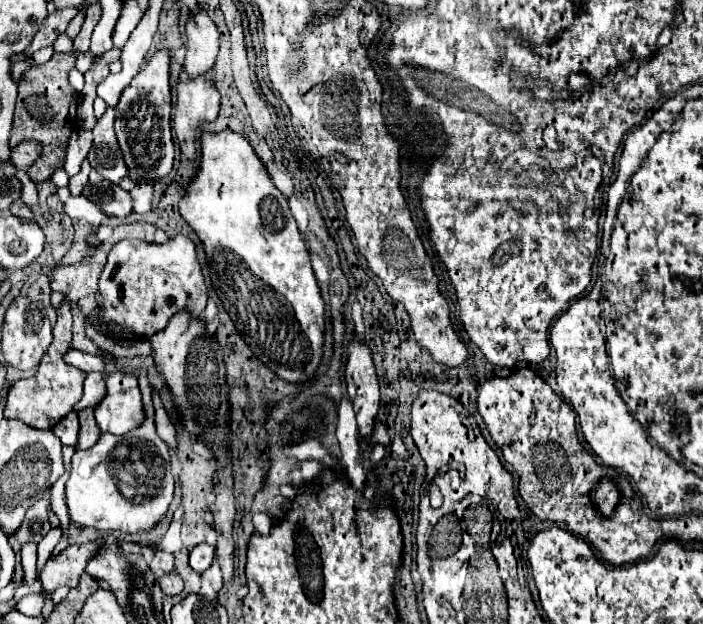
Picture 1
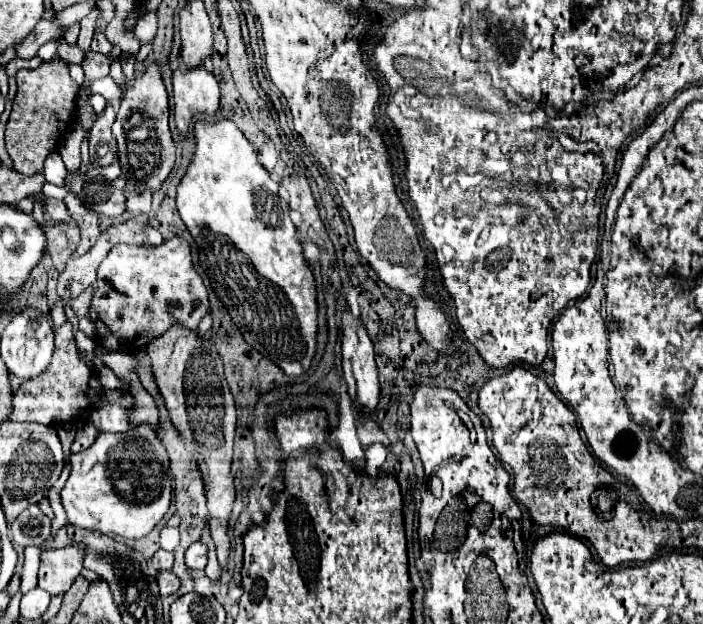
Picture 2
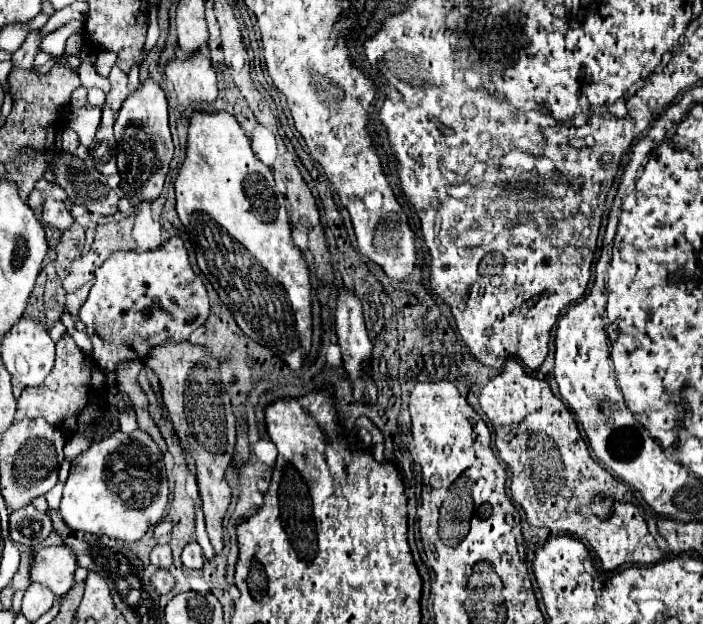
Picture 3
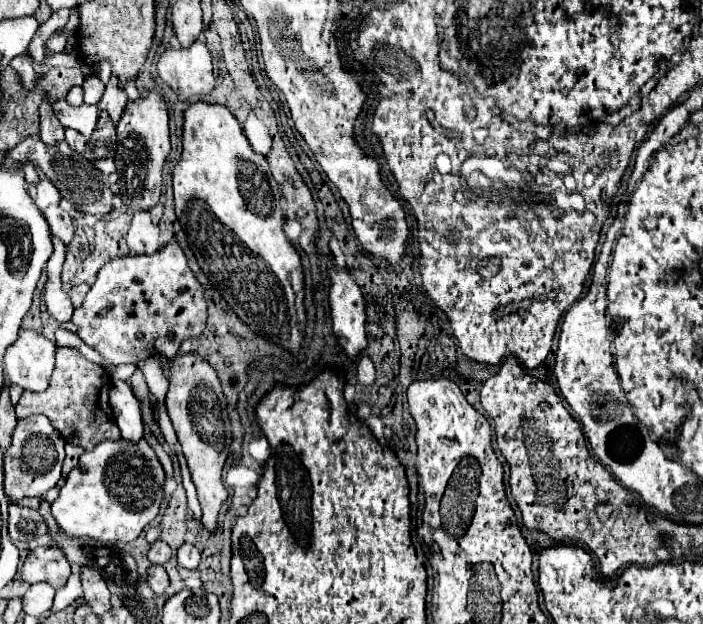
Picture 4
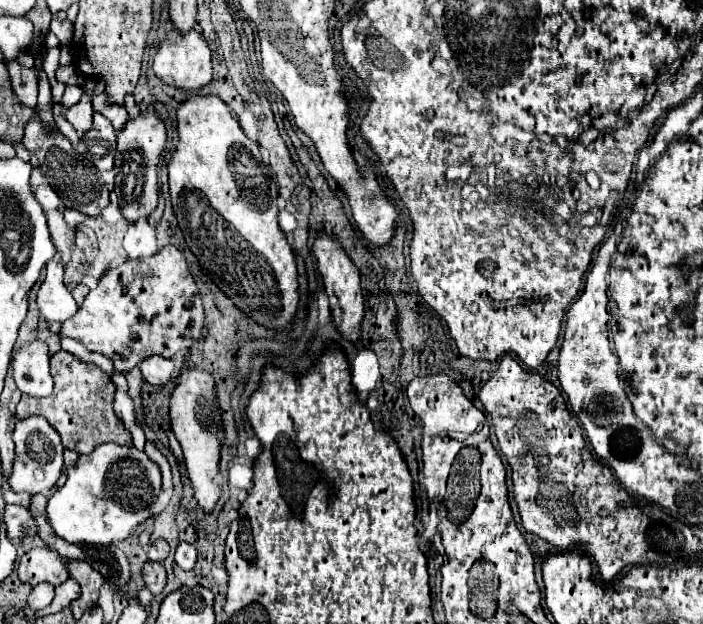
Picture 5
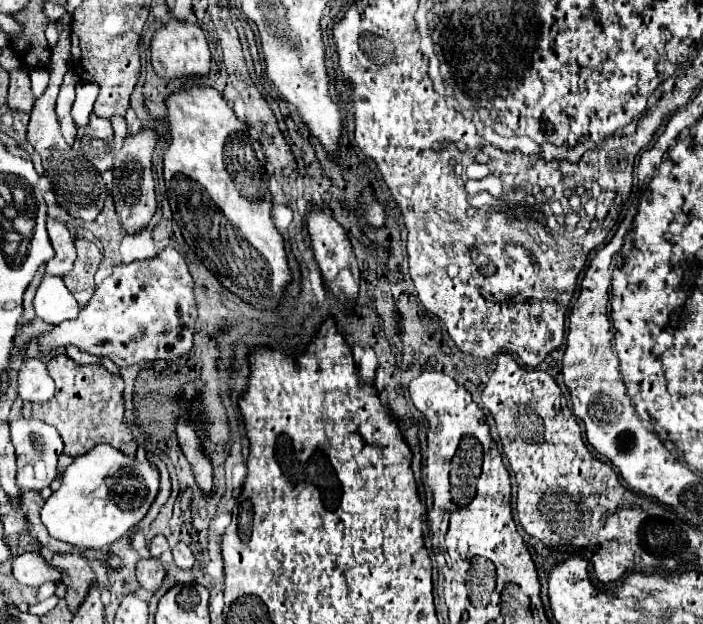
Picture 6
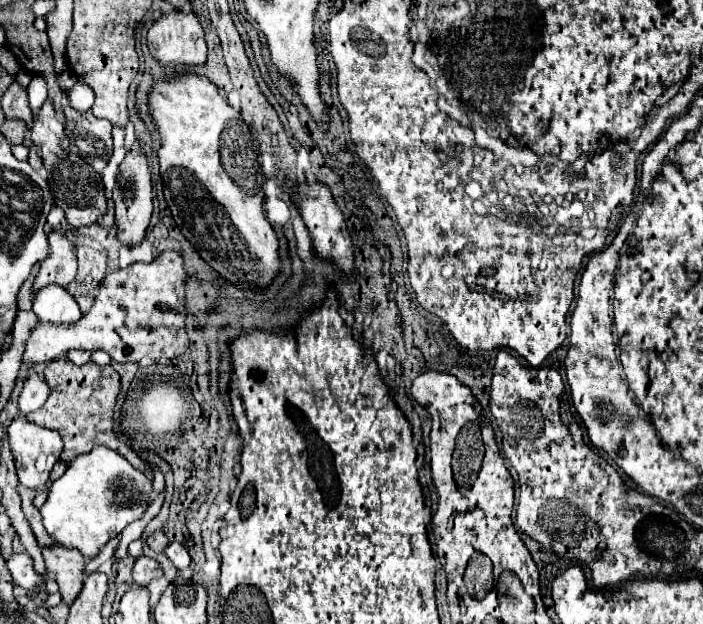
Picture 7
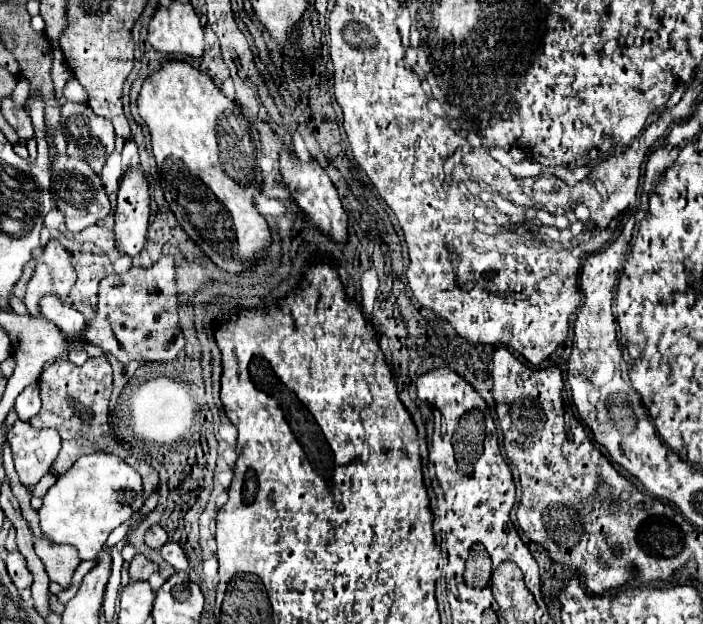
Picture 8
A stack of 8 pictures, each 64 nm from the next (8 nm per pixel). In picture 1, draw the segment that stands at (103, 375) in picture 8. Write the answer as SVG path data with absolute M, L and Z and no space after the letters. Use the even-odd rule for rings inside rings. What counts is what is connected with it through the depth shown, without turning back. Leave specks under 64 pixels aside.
M64 298L64 302L58 306L54 340L48 346L44 360L40 362L34 376L22 378L10 386L4 418L22 420L34 430L52 430L66 414L72 412L72 406L82 398L82 382L86 374L80 368L74 368L62 360L62 356L70 350L70 342L72 342L72 314L70 314L70 300Z

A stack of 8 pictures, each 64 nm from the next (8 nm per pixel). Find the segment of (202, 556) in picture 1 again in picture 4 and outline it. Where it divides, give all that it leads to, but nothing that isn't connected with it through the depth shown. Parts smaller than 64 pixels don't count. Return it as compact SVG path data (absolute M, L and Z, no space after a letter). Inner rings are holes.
M186 542L178 550L178 564L182 568L198 568L198 564L200 564L200 550L194 544Z

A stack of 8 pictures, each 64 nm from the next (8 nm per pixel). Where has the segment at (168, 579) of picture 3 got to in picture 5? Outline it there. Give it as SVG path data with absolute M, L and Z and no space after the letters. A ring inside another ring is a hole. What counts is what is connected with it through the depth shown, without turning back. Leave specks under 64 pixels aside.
M146 562L144 566L144 584L152 594L160 594L166 586L166 570L160 562Z

